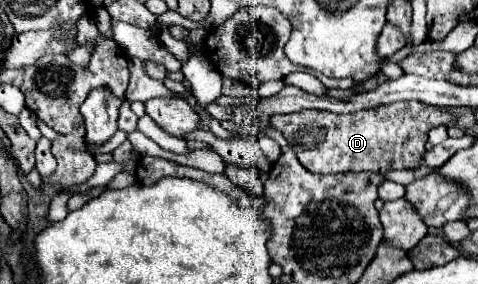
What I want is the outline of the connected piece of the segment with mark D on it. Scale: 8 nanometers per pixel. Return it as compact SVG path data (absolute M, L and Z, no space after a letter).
M417 100L393 102L379 106L375 110L361 110L353 114L333 114L323 110L301 110L295 114L275 114L271 116L273 128L285 134L287 142L293 146L299 162L315 174L337 174L337 172L387 172L387 170L409 170L421 164L421 156L425 154L427 132L435 126L447 126L455 122L457 116L441 110L431 104L421 104Z

